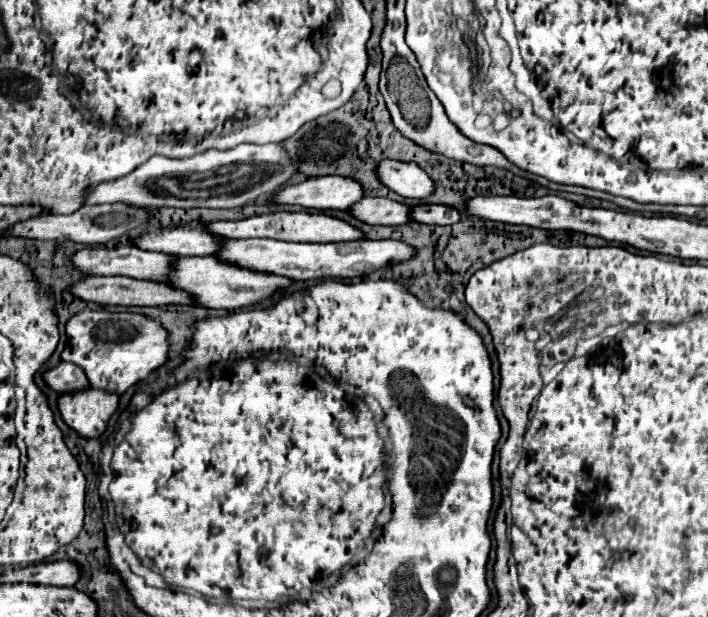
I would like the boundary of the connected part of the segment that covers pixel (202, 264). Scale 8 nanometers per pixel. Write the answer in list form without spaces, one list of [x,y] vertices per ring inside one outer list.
[[[193,256],[193,258],[173,260],[173,272],[167,274],[165,284],[187,292],[195,306],[237,310],[237,308],[245,308],[245,306],[251,306],[251,304],[257,304],[269,298],[275,290],[289,286],[291,280],[283,276],[251,272],[251,270],[245,270],[233,264],[223,264],[215,256]]]

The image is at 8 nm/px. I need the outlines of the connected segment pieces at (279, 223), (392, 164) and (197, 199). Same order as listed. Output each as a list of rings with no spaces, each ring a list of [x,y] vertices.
[[[271,212],[261,216],[251,216],[239,222],[209,222],[205,224],[207,232],[213,232],[213,236],[223,238],[275,238],[275,240],[287,240],[287,242],[349,242],[359,240],[363,234],[361,230],[353,228],[351,224],[331,218],[327,214],[307,214],[307,212]]]
[[[381,160],[377,168],[379,182],[403,198],[425,198],[433,192],[433,180],[415,162]]]
[[[241,144],[231,150],[207,150],[191,158],[171,160],[165,156],[153,156],[127,176],[111,182],[97,184],[95,188],[89,188],[85,196],[85,204],[131,204],[137,208],[237,208],[245,206],[249,202],[255,202],[263,194],[277,192],[291,176],[295,174],[295,168],[291,166],[285,148],[281,144]]]

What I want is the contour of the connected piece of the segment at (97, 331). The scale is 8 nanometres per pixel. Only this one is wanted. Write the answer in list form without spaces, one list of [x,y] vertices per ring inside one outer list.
[[[83,310],[67,320],[65,332],[67,348],[61,352],[61,360],[81,366],[89,384],[107,392],[123,394],[167,360],[167,332],[157,320],[141,314]]]

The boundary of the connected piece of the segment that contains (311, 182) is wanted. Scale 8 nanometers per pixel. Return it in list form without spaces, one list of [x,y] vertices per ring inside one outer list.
[[[319,176],[281,188],[271,202],[297,204],[311,210],[347,210],[359,198],[363,198],[363,188],[353,178]]]

